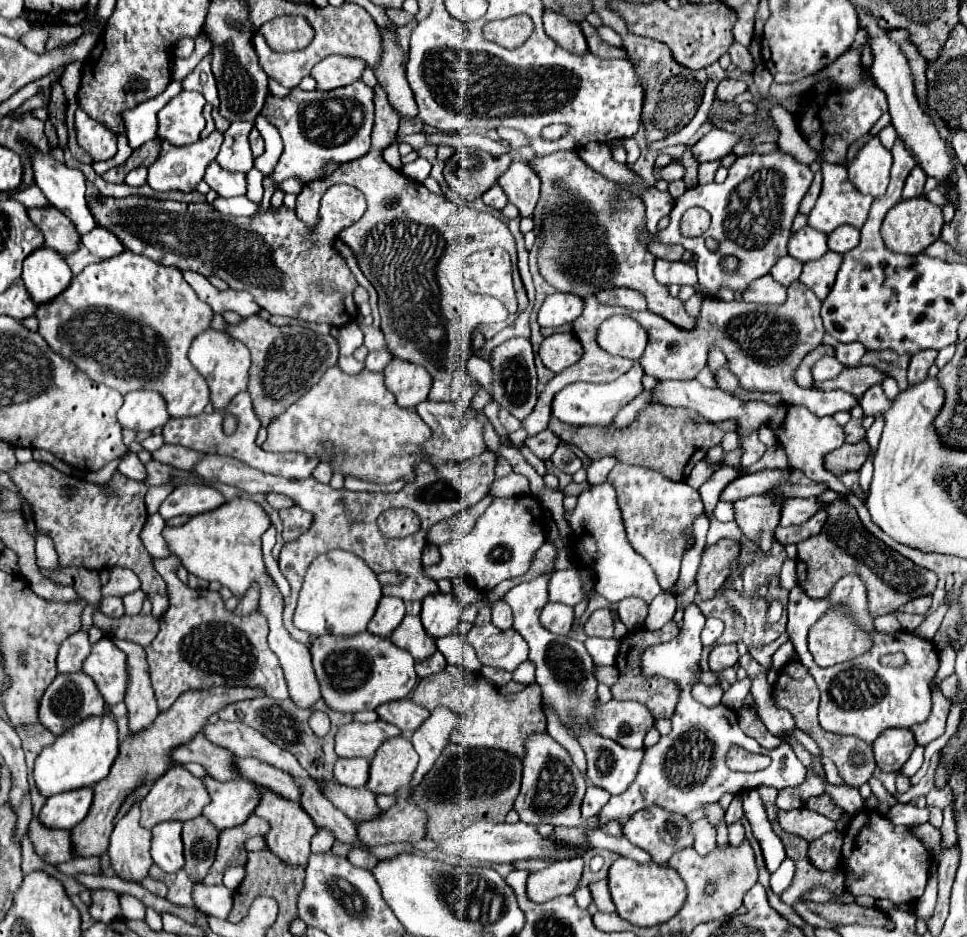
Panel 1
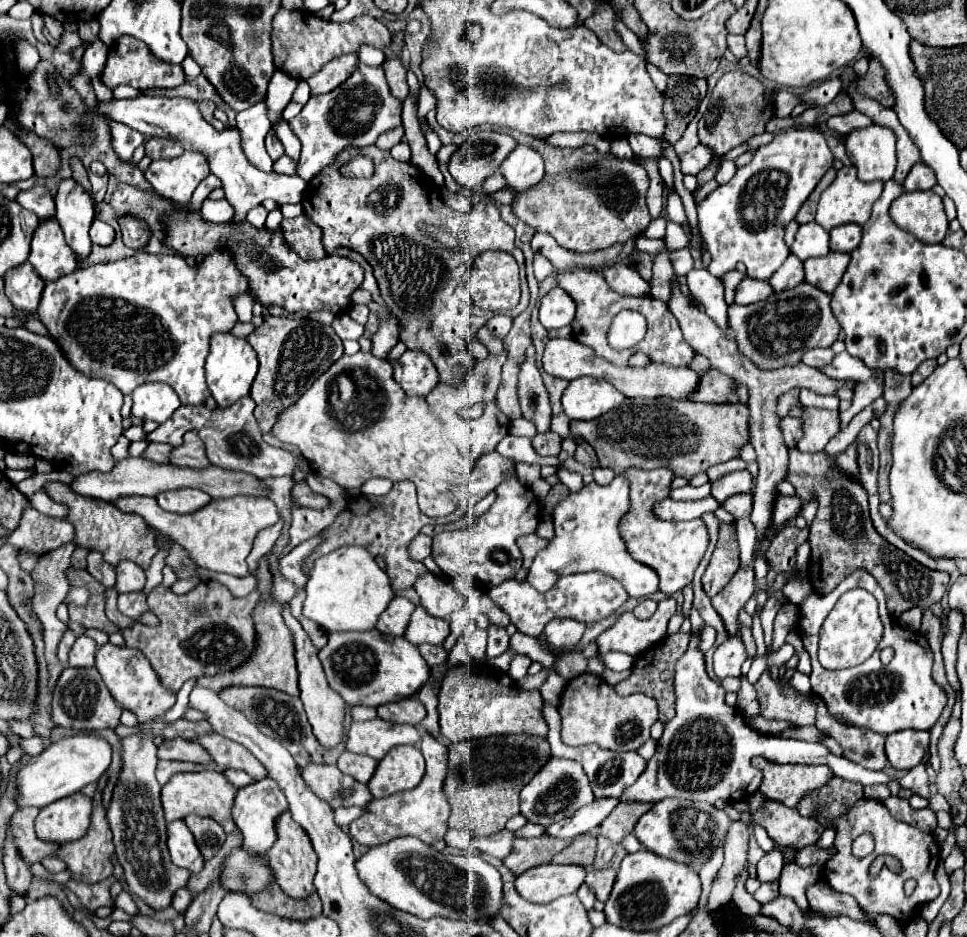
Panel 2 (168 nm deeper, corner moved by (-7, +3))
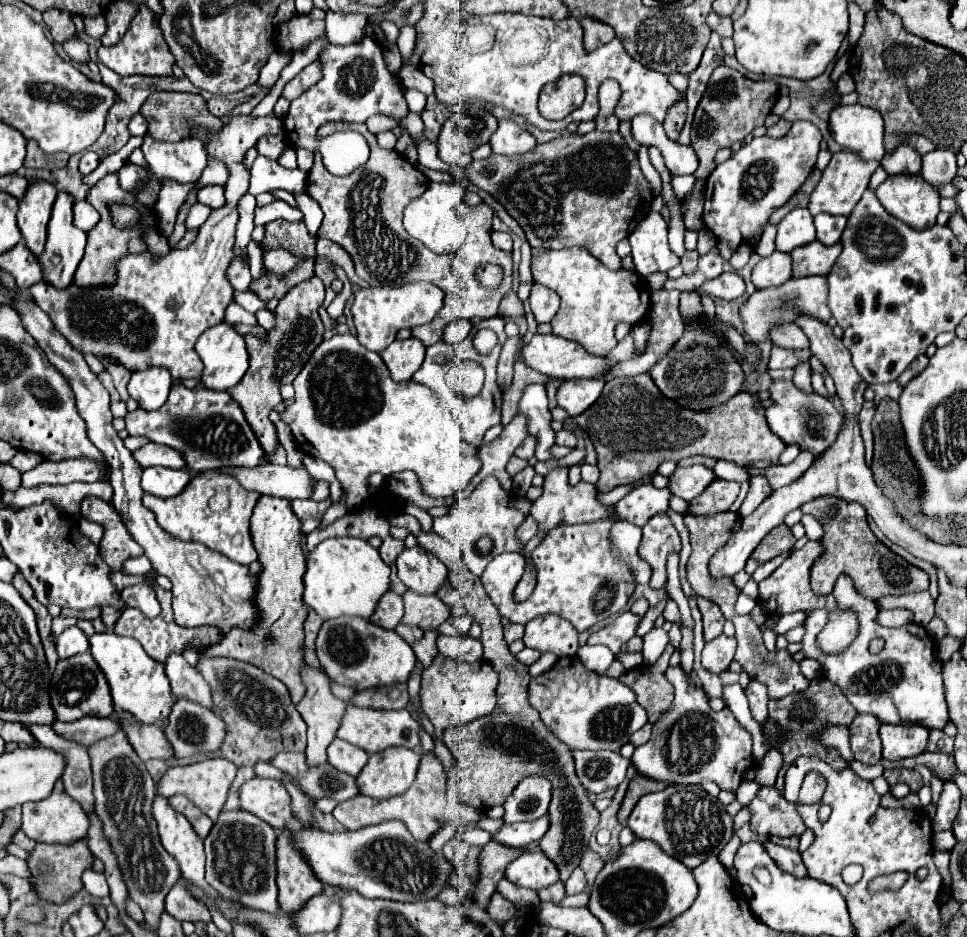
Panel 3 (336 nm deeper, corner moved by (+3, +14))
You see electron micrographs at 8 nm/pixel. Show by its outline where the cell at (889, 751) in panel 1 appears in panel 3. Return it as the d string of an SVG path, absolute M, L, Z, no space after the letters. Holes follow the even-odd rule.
M881 724L879 734L883 742L883 758L901 760L901 758L917 756L927 748L929 728L921 724L911 724L911 726Z

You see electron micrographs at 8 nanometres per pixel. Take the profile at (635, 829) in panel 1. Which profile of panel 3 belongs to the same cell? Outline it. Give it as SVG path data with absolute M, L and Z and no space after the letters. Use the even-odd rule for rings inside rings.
M671 784L661 792L645 794L633 808L627 826L637 838L653 840L663 852L683 862L687 868L695 868L709 856L717 856L719 850L733 836L733 818L725 812L725 806L709 796L701 786Z

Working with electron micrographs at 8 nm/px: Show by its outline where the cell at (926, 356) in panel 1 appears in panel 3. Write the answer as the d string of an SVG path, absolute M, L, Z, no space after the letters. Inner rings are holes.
M927 354L917 356L917 358L915 358L915 360L913 360L913 362L907 366L907 370L905 370L905 372L903 372L903 374L897 378L897 382L899 382L901 386L905 386L905 384L907 384L911 378L915 378L915 376L917 376L917 374L919 374L919 372L921 372L925 366L927 366L927 360L929 360L929 358L927 358Z

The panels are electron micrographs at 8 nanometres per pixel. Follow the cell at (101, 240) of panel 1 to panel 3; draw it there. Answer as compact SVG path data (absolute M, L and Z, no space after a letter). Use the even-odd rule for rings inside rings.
M79 200L73 206L73 214L75 214L75 226L81 228L83 232L89 232L91 228L97 226L97 222L101 220L99 212L87 202L87 200Z

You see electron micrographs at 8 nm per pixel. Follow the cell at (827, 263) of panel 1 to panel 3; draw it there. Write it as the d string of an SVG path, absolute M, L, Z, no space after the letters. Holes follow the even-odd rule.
M819 240L799 246L791 252L793 258L793 276L827 276L835 258L841 252L841 244L823 246Z

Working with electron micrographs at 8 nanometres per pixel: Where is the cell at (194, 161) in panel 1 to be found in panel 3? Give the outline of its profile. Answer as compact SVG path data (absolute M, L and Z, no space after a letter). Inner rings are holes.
M145 136L141 150L145 154L147 166L137 166L137 164L127 162L117 174L119 174L121 188L127 194L131 194L137 200L137 204L141 204L145 208L153 208L157 204L163 180L175 180L179 184L189 184L189 182L195 182L201 176L203 168L207 166L205 146L193 138L183 138L179 142L157 142L149 136ZM135 188L139 188L141 192L135 192Z

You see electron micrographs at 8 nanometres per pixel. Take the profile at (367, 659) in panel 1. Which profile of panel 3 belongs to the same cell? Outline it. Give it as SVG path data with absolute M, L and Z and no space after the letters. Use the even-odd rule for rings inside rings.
M333 618L327 620L315 640L315 652L323 672L337 684L349 686L355 692L407 682L415 668L411 646L395 632L371 624L365 618Z

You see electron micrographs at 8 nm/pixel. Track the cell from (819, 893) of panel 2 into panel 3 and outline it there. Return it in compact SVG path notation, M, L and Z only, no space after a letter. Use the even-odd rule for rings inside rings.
M769 840L765 842L765 848L767 848L769 856L775 860L775 864L777 864L781 870L789 872L789 874L795 876L795 878L805 878L805 876L807 876L807 868L805 868L805 864L803 864L799 852L789 850L789 848L783 848L783 846L777 846L777 844L769 842Z

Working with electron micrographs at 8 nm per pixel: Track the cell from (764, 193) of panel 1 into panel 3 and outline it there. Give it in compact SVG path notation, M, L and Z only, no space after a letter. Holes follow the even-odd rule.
M795 120L783 138L761 136L743 144L731 160L713 170L705 184L703 222L707 230L717 240L727 242L731 252L737 252L737 232L741 234L741 240L747 242L765 228L769 216L799 190L815 168L819 146L821 132L813 122L807 120Z

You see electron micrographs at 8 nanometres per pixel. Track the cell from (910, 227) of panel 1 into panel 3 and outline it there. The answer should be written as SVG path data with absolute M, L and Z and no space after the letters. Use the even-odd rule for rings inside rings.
M889 176L879 184L875 194L883 208L901 222L917 230L935 226L935 218L939 214L939 192L921 176Z

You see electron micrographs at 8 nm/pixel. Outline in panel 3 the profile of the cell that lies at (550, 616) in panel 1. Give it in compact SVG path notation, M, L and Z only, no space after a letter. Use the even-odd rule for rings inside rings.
M539 616L525 626L523 642L527 648L539 652L553 652L561 656L573 656L577 652L577 630L561 616Z

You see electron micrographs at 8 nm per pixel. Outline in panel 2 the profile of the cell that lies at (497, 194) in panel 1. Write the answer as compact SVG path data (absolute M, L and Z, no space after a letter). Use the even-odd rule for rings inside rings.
M495 171L495 175L491 175L491 179L485 179L483 183L483 191L485 193L493 193L493 191L499 191L499 189L505 189L505 179L499 171Z

